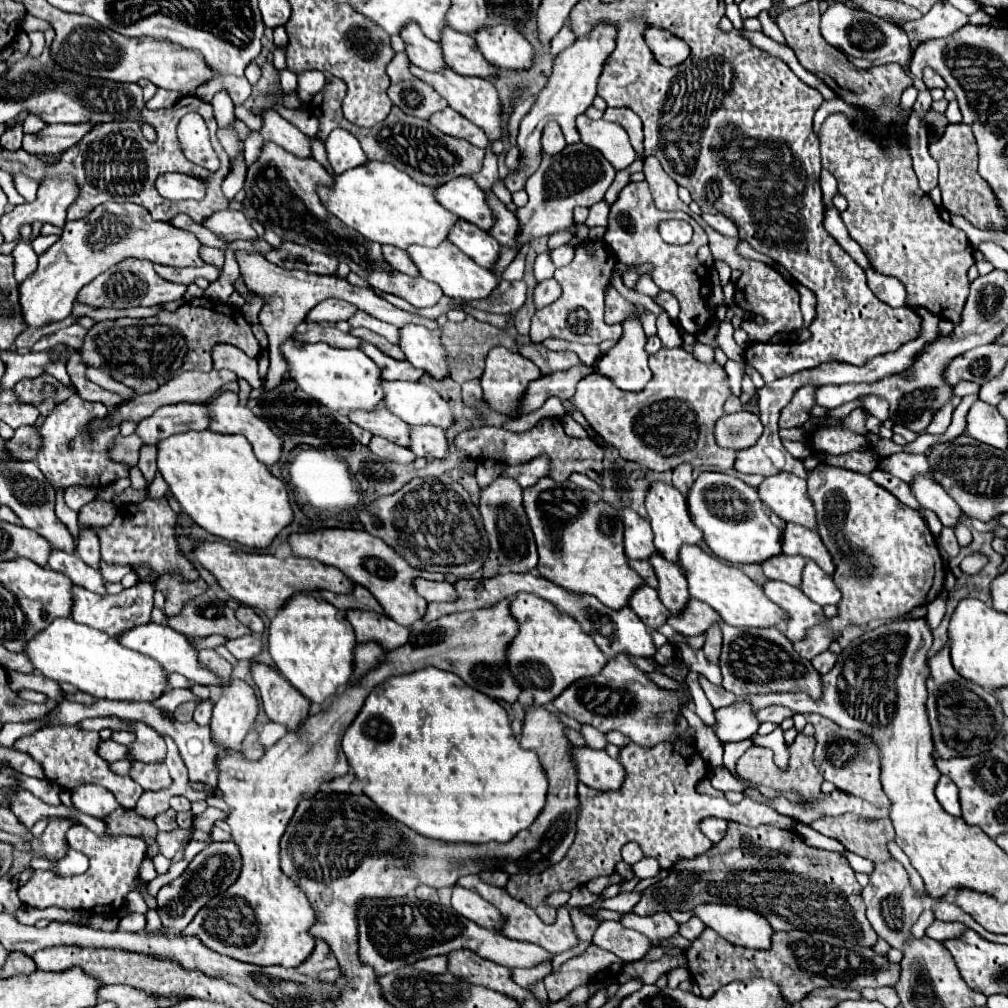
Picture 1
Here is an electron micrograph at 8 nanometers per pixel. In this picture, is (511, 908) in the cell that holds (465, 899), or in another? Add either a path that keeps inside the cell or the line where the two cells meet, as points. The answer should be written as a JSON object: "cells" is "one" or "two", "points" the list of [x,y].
{"cells":"two","points":[[458,882],[462,887],[479,893],[479,896],[482,896],[501,913],[501,918],[503,918],[501,928],[495,928],[495,930]]}

